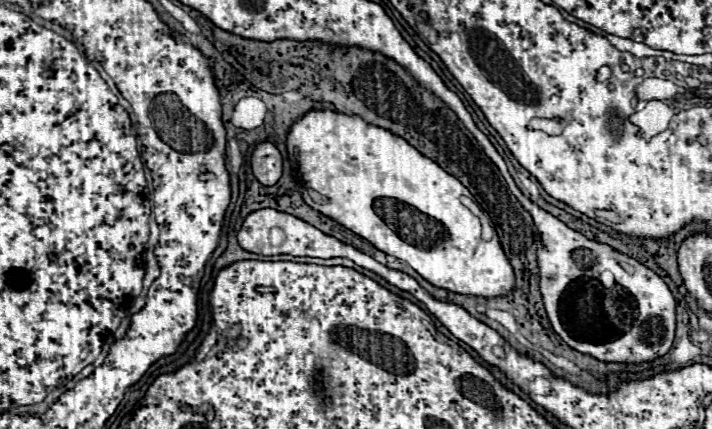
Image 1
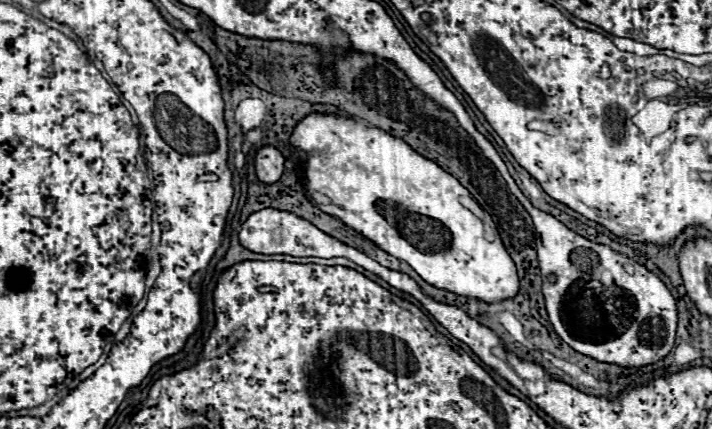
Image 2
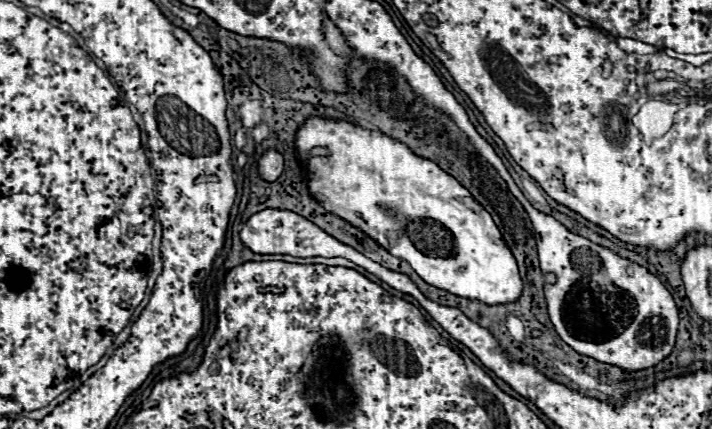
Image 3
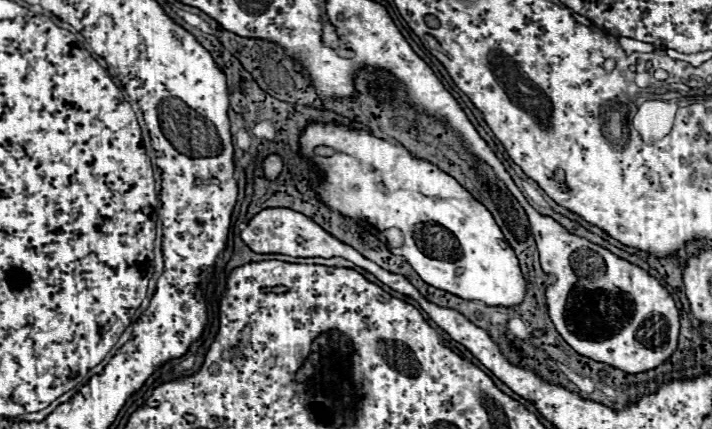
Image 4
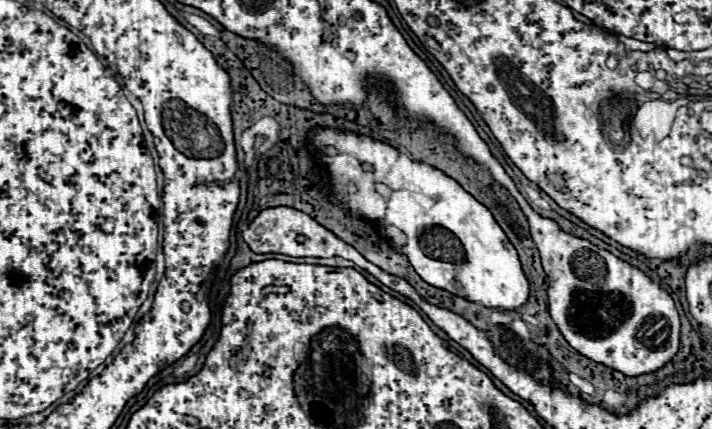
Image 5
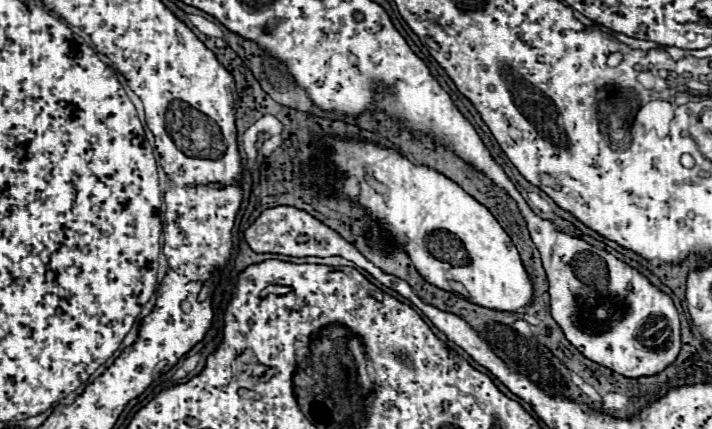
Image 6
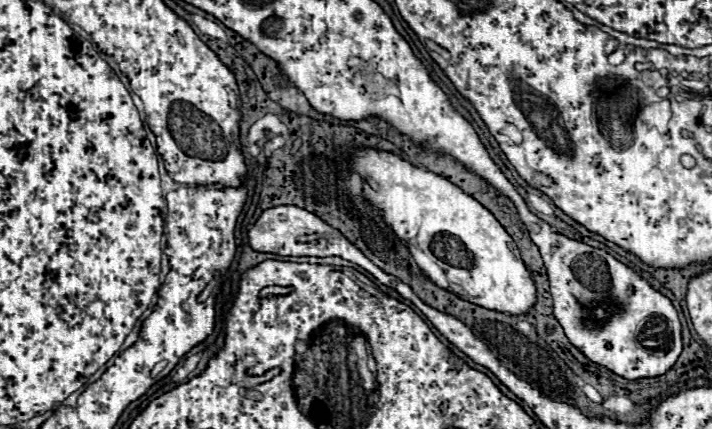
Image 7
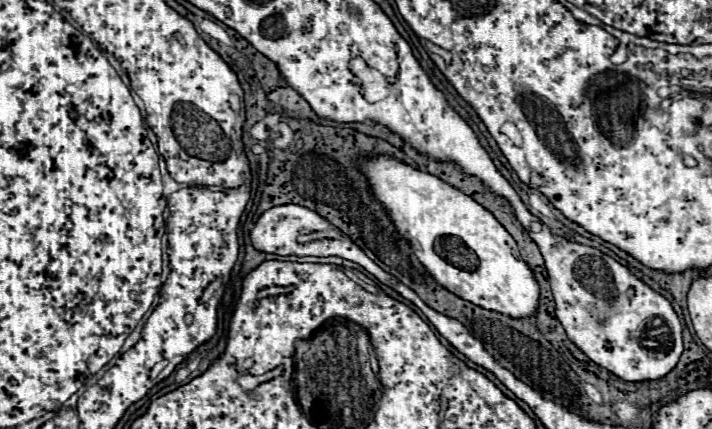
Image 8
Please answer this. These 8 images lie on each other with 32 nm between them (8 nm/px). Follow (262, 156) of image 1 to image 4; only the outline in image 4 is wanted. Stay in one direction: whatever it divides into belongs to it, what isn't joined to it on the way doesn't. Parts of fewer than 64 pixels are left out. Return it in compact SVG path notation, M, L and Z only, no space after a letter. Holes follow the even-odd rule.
M268 154L262 160L262 170L264 170L264 178L268 178L268 180L278 178L278 174L282 172L282 158L278 154Z

